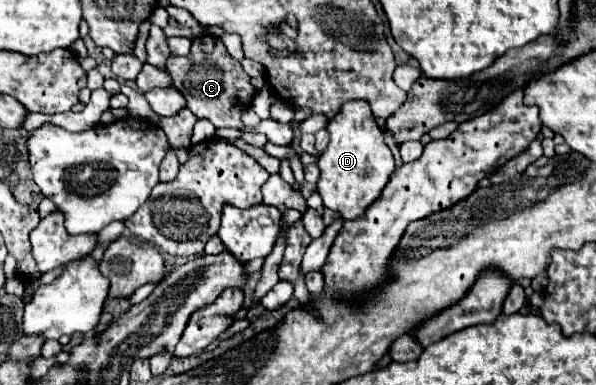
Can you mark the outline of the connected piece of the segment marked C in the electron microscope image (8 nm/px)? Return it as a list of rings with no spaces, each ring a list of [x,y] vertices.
[[[206,35],[202,39],[194,39],[190,55],[170,55],[166,69],[174,79],[174,87],[186,97],[188,109],[198,119],[208,119],[214,127],[242,127],[240,115],[242,111],[246,111],[246,107],[250,107],[254,87],[250,85],[250,77],[246,75],[242,65],[230,57],[230,53],[218,37]]]

